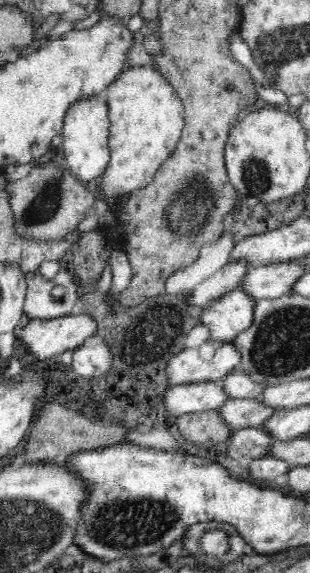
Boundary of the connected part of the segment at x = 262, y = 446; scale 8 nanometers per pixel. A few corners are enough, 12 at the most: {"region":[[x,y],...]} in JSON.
{"region":[[265,428],[231,434],[226,453],[250,462],[269,455],[276,438]]}

